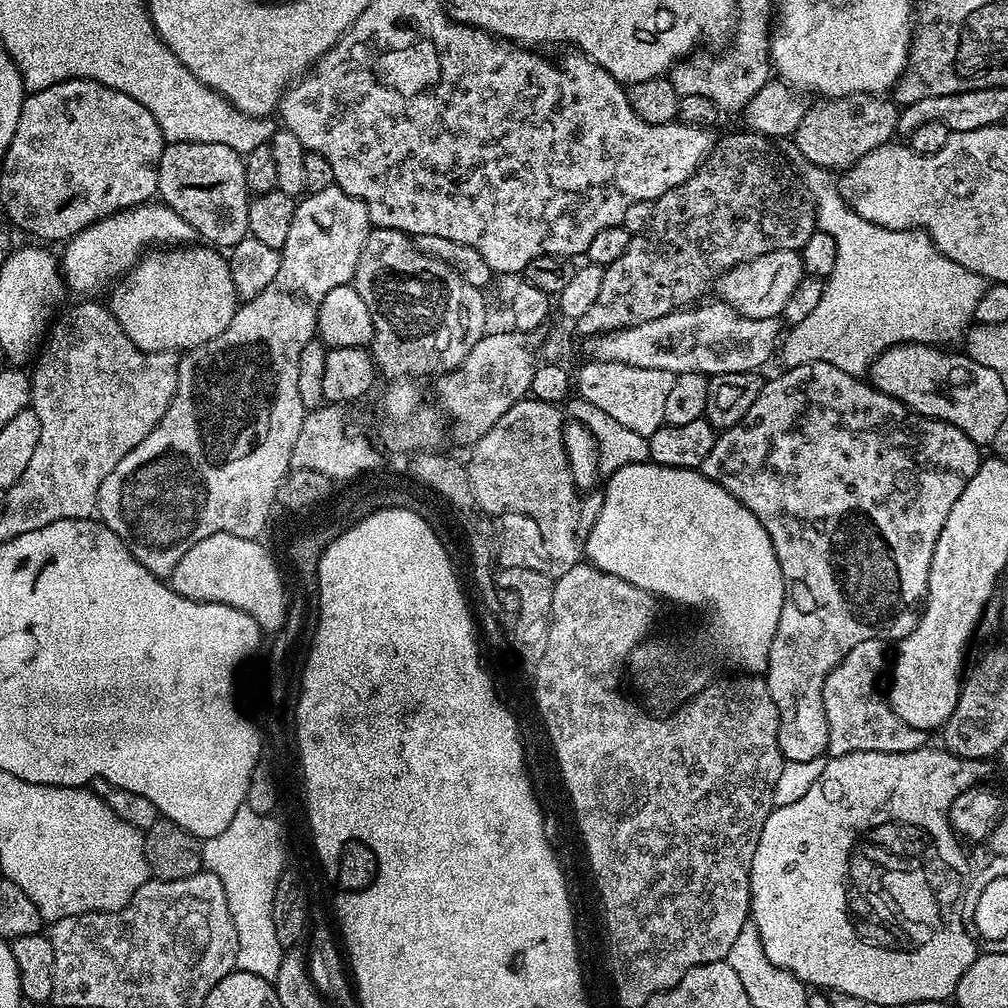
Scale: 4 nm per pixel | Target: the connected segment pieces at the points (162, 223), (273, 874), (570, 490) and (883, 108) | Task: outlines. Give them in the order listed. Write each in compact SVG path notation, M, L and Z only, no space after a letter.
M149 202L138 208L125 208L123 212L116 212L89 228L83 228L77 236L63 245L62 275L65 285L80 295L77 297L95 297L95 292L108 287L111 289L121 278L127 277L146 250L153 246L184 246L196 239L196 231L192 229L190 222L174 214L174 210L163 202Z
M246 806L236 811L222 834L214 834L202 844L203 867L214 873L218 882L222 882L222 890L226 890L226 902L230 906L230 918L234 918L234 930L238 934L236 968L241 972L258 974L258 978L270 981L275 981L278 966L286 951L278 942L278 934L274 931L274 894L281 876L286 871L284 863L288 860L284 844L286 838L282 834L277 817L272 814L263 816Z
M535 398L519 400L510 406L510 410L506 410L506 414L502 414L502 418L498 418L498 422L494 422L494 426L481 440L471 445L472 457L466 460L475 507L492 516L513 512L516 516L532 520L531 527L537 537L548 548L548 552L552 552L552 564L546 571L553 578L581 563L590 527L589 517L584 517L584 504L576 493L576 480L572 477L572 464L568 461L568 448L564 445L564 420L565 413L557 405Z
M859 92L853 96L820 98L805 111L794 133L796 148L816 168L847 170L857 164L879 144L887 144L897 135L901 109L891 99L880 94Z

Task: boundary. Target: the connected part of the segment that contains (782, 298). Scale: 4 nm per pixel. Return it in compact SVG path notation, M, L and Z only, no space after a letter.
M774 250L774 254L762 254L748 264L739 264L723 272L717 278L714 292L723 303L736 309L738 314L755 320L775 320L781 315L787 299L794 292L794 286L805 277L799 252Z

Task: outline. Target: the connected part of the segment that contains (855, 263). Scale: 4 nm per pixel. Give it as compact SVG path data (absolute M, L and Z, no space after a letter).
M832 186L832 188L822 189L818 194L815 193L814 203L816 205L816 227L819 231L830 234L830 238L834 238L834 246L837 247L837 257L834 258L834 266L831 274L824 280L824 289L818 301L818 306L814 306L814 310L811 311L807 318L802 318L802 322L791 325L783 337L782 347L778 352L778 360L780 356L781 365L784 368L802 366L810 360L817 360L818 362L830 362L830 366L838 366L838 370L846 370L846 374L850 374L851 376L863 377L871 369L872 363L888 348L893 348L896 344L952 346L948 344L959 345L963 341L970 325L973 323L978 302L984 296L986 281L983 276L980 276L976 272L966 270L962 266L958 266L958 262L954 262L950 258L942 255L934 246L932 239L925 232L910 228L906 230L890 230L889 228L878 226L874 222L866 222L866 218L862 218L857 212L853 212L848 207L848 203L846 203L844 197L840 194L839 187Z

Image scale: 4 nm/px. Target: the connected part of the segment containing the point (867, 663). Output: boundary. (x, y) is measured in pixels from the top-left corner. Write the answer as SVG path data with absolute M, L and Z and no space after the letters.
M878 640L858 642L850 654L846 654L830 670L822 690L822 702L826 714L829 757L845 756L855 752L909 752L925 747L925 729L902 722L892 712L887 699L876 689L880 675L885 675L885 645Z

